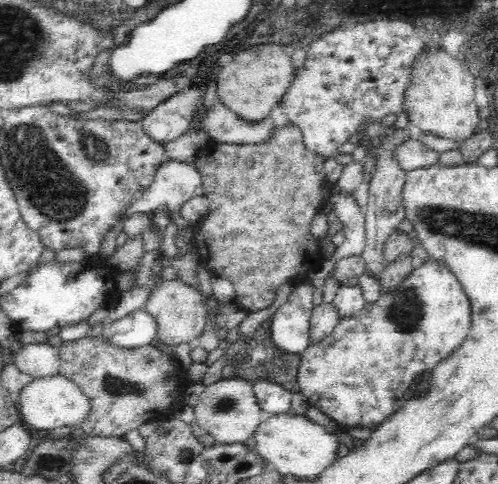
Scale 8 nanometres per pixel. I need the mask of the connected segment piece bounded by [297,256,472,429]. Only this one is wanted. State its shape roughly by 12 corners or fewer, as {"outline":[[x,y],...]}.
{"outline":[[430,257],[300,354],[299,392],[373,429],[469,334]]}

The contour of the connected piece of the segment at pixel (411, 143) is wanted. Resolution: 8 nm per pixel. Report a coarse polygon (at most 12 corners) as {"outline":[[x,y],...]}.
{"outline":[[421,138],[400,141],[390,150],[404,172],[434,164],[439,154]]}

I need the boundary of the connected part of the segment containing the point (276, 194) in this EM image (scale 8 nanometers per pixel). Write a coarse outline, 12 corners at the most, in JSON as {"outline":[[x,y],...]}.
{"outline":[[294,125],[197,151],[199,265],[272,306],[323,264],[327,158]]}

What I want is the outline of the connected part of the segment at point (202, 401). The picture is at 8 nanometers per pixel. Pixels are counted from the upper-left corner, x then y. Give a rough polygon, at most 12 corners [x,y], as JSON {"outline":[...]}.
{"outline":[[250,382],[208,385],[193,411],[219,445],[243,444],[263,416]]}

